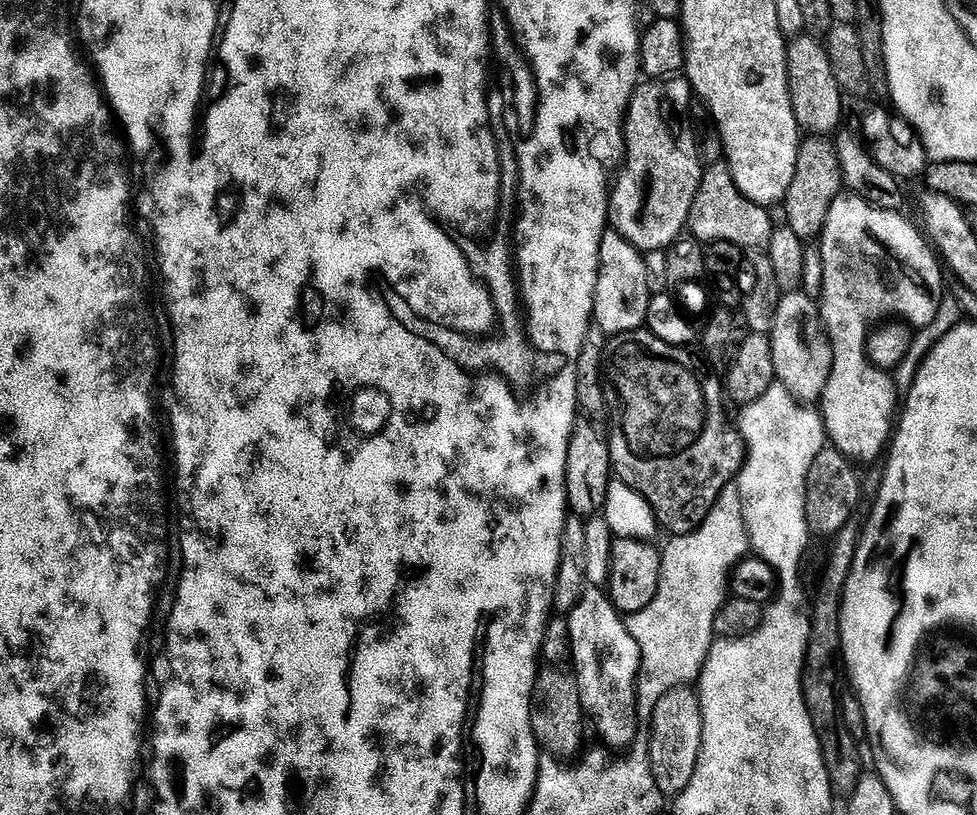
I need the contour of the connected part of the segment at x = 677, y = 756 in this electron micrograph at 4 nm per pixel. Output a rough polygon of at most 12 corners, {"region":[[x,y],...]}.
{"region":[[691,687],[652,708],[646,753],[665,797],[698,766],[702,706]]}

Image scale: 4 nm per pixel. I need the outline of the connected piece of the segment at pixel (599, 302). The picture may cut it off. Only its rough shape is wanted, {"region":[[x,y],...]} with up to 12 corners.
{"region":[[622,234],[600,243],[595,327],[648,322],[647,264]]}

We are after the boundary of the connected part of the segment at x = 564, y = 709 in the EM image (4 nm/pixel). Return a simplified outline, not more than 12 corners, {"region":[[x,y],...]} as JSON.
{"region":[[544,666],[532,691],[532,733],[570,758],[584,740],[575,675]]}

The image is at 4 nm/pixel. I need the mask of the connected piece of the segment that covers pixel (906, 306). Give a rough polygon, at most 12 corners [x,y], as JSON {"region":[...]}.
{"region":[[842,194],[818,240],[831,447],[885,455],[895,379],[868,333],[946,298],[925,233]]}

